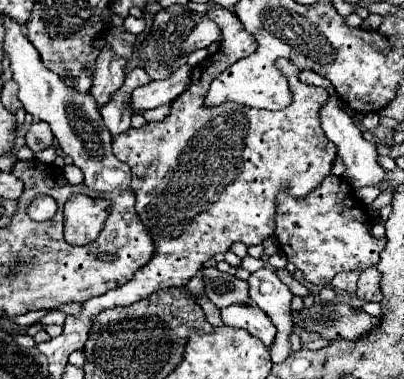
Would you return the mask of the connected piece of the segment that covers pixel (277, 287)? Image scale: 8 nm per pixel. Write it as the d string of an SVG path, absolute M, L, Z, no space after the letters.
M266 267L252 273L248 279L248 285L250 285L250 301L258 305L262 311L266 311L278 329L276 339L270 347L270 357L272 357L272 363L282 363L292 355L292 349L290 349L290 335L294 329L292 309L290 309L292 293L278 279L276 271Z

